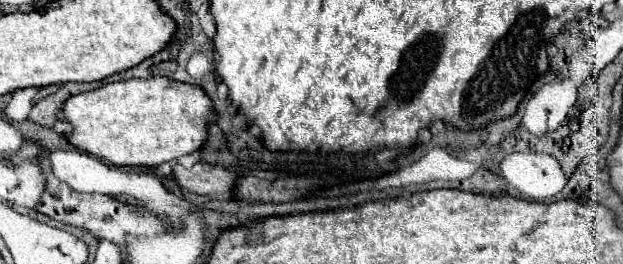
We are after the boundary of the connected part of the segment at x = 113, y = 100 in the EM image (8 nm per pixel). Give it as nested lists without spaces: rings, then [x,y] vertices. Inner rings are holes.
[[[161,75],[107,83],[95,91],[69,97],[63,107],[63,121],[73,127],[67,139],[77,149],[113,165],[129,167],[157,167],[201,149],[213,117],[213,101],[203,87]]]

